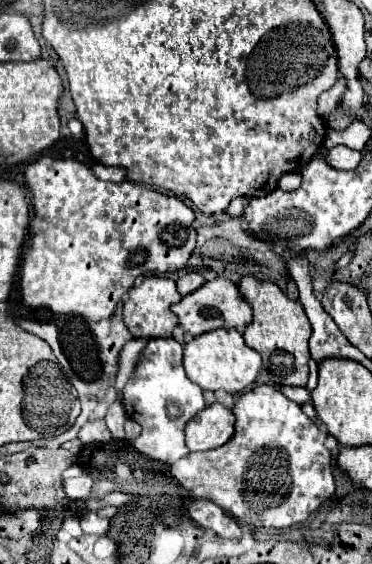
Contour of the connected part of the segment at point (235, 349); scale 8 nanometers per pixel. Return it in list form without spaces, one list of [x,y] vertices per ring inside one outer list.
[[[218,328],[214,332],[206,332],[202,336],[192,338],[184,346],[184,370],[186,376],[198,384],[202,390],[224,390],[228,394],[240,394],[244,388],[248,388],[262,366],[262,358],[246,346],[242,334],[234,328]]]

